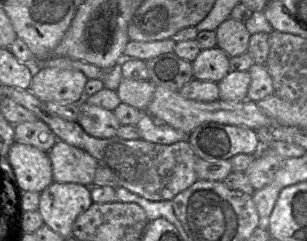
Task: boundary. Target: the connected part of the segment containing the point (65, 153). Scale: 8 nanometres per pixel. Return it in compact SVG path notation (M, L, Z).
M58 140L48 151L48 156L52 165L53 182L92 186L99 164L88 152Z

